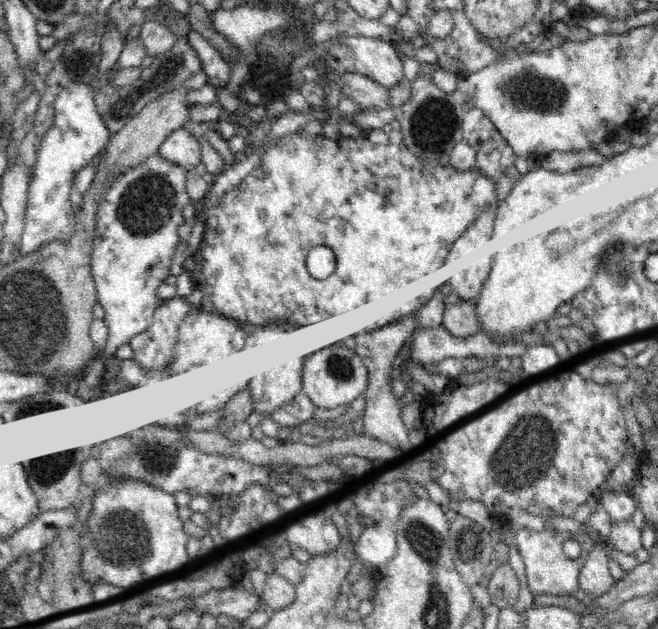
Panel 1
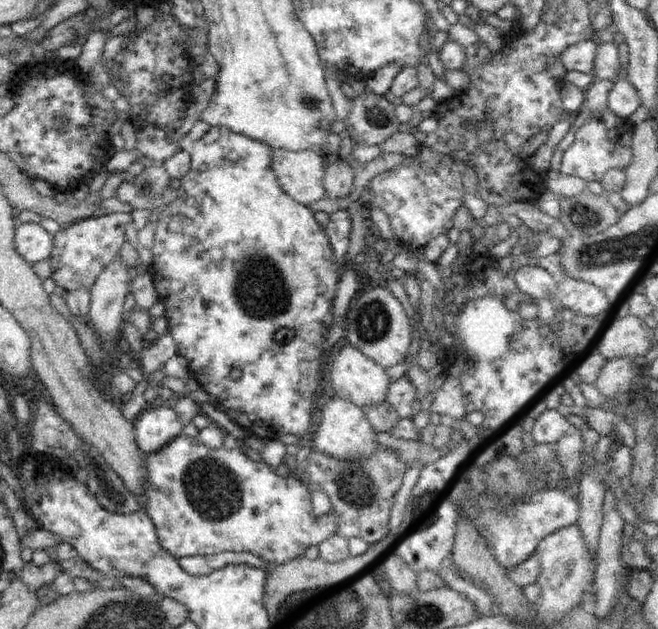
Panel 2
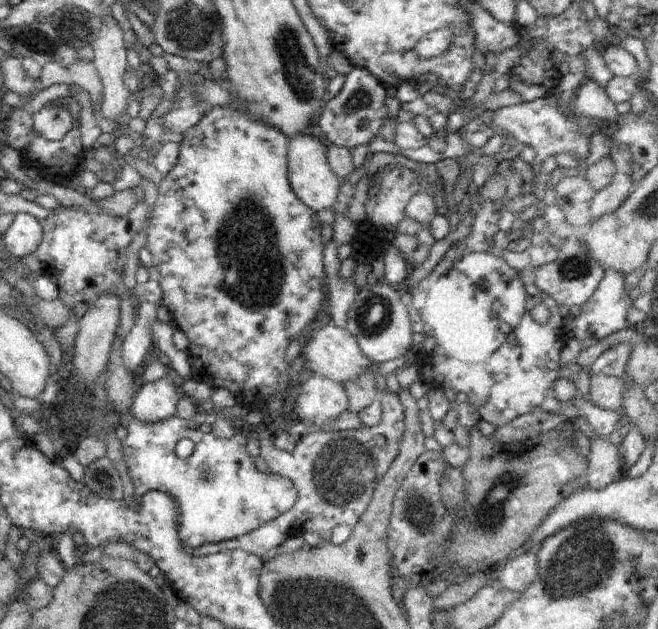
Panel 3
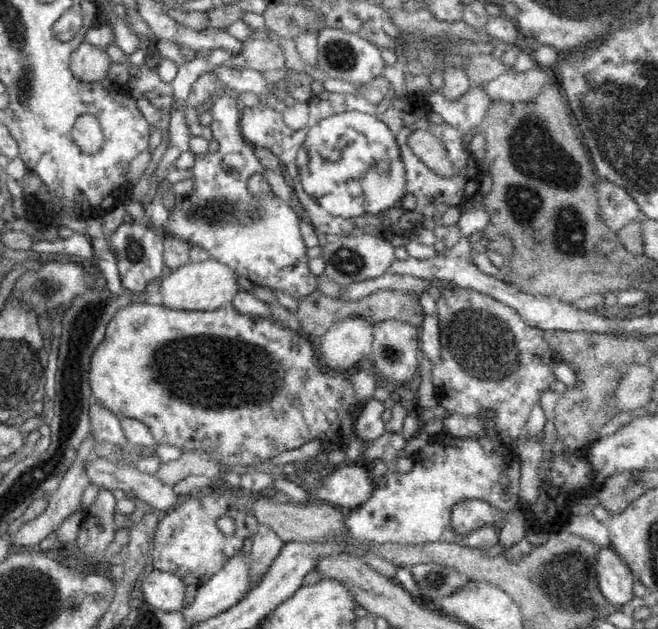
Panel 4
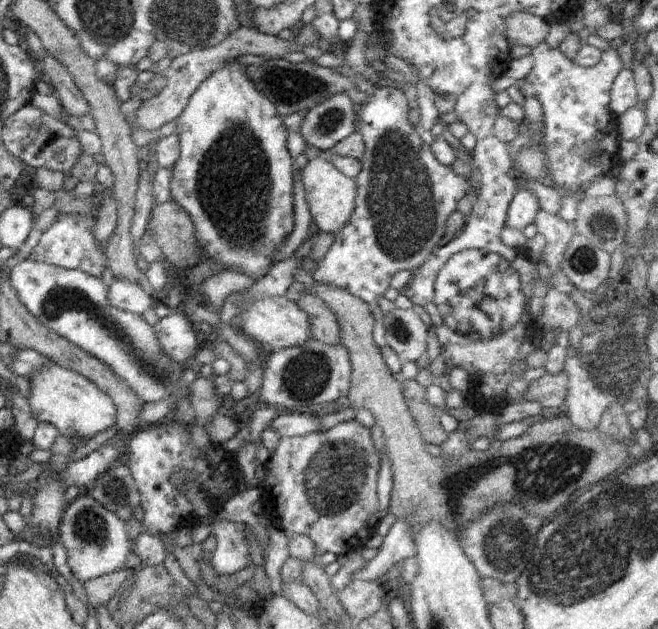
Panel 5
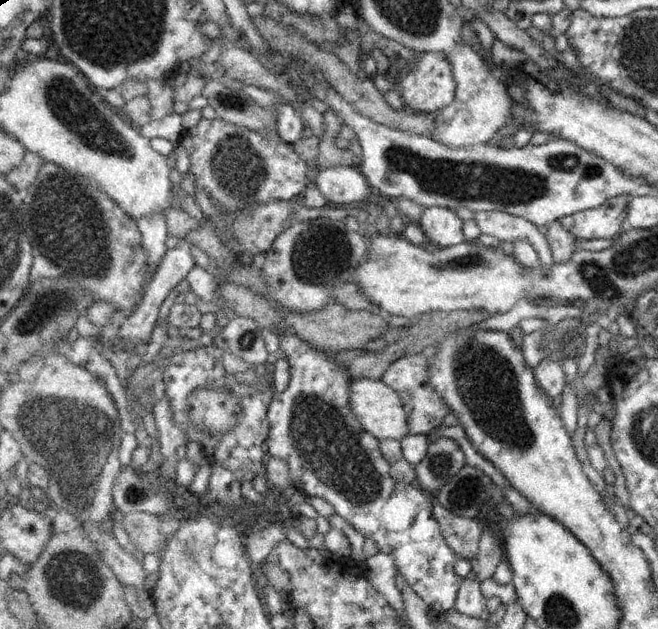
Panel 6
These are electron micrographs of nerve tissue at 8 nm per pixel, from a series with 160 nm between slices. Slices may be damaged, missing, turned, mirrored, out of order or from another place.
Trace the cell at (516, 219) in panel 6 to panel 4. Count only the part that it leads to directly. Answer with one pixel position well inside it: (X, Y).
(266, 546)

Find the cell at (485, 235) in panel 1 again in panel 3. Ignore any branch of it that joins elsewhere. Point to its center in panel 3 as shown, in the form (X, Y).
(309, 175)

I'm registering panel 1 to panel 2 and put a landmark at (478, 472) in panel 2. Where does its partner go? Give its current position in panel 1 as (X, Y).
(192, 522)

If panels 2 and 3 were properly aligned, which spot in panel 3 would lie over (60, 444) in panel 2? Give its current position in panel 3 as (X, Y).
(55, 439)

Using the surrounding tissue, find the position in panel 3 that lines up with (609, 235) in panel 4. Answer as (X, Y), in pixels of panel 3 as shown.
(478, 564)

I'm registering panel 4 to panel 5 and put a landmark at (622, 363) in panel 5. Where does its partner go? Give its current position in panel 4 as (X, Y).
(452, 44)

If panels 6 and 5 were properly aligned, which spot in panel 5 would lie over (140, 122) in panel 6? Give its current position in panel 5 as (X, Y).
(386, 578)

